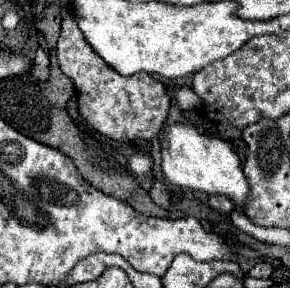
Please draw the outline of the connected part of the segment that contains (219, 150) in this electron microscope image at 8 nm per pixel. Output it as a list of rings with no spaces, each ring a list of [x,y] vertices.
[[[176,123],[166,129],[166,135],[162,137],[162,171],[164,177],[178,187],[186,187],[208,197],[224,195],[236,205],[236,209],[246,209],[250,197],[250,183],[242,173],[238,155],[230,149],[226,141],[208,135],[198,135],[192,125]]]

